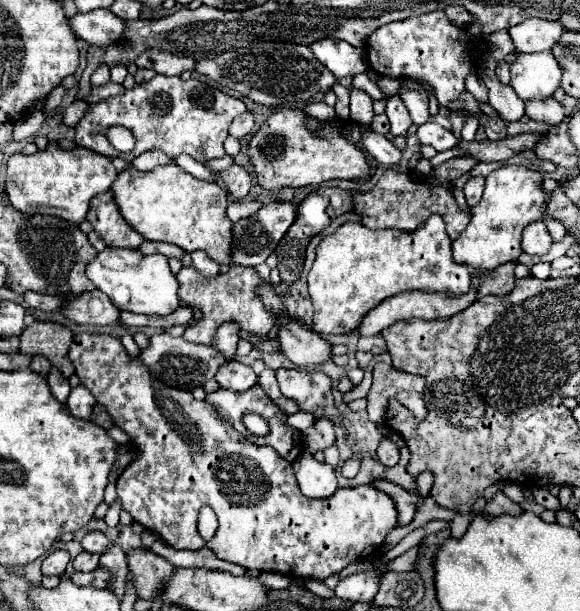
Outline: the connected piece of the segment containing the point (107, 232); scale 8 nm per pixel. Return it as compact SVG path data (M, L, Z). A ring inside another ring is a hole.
M110 190L102 192L100 196L94 196L86 218L108 246L136 250L144 242L144 238L124 220L124 216L120 216L120 210L116 208Z

